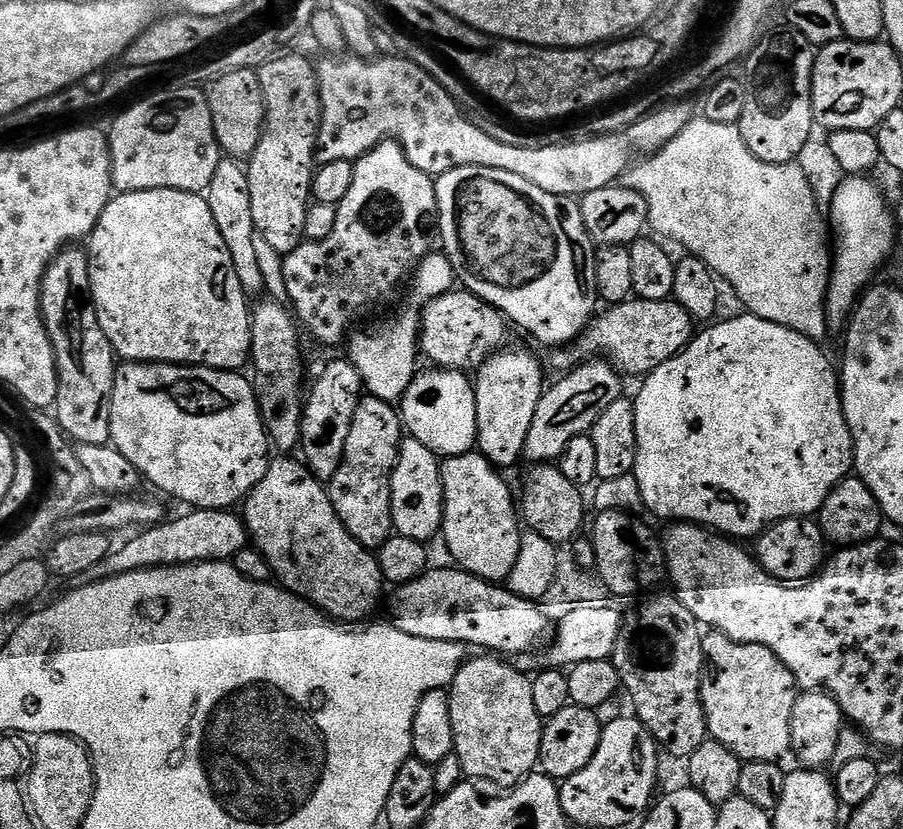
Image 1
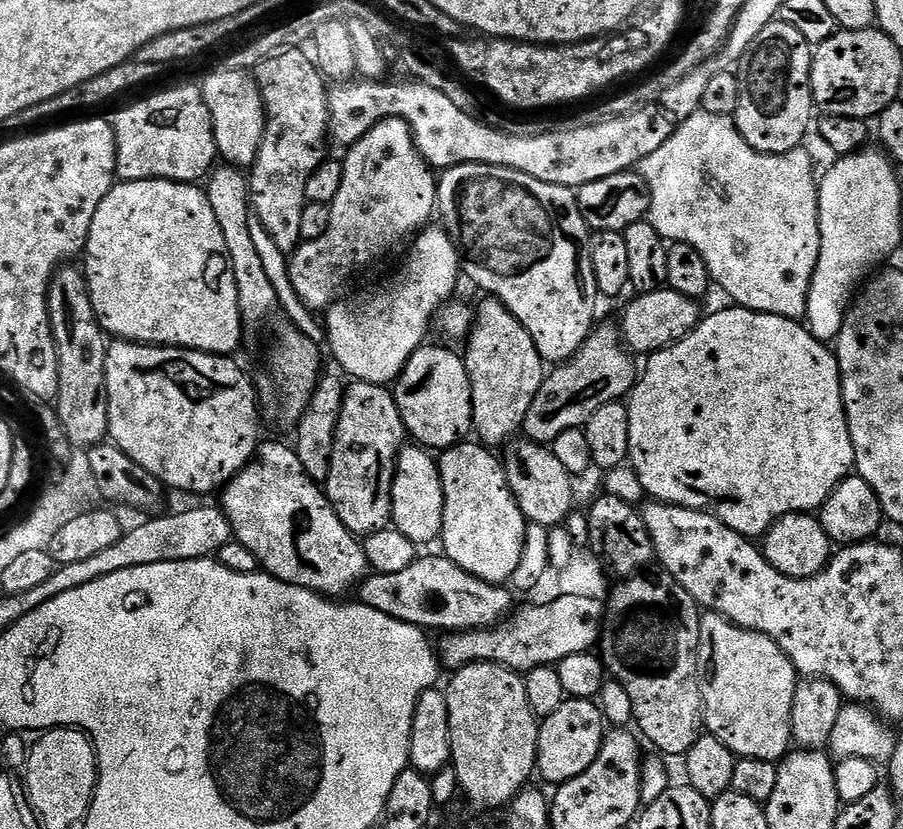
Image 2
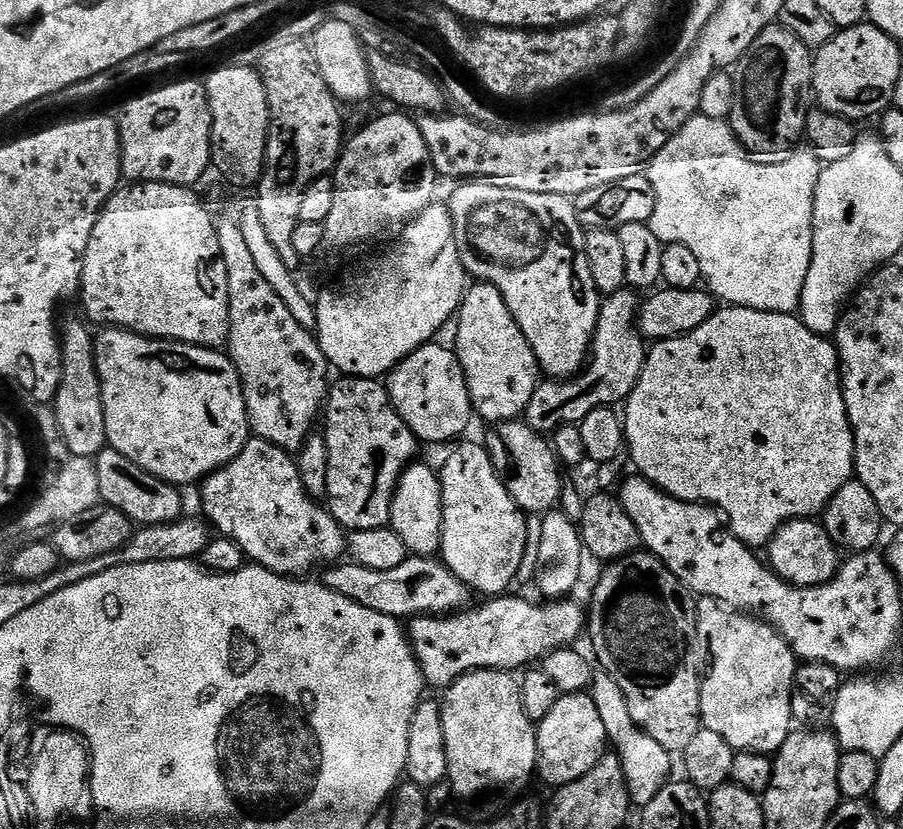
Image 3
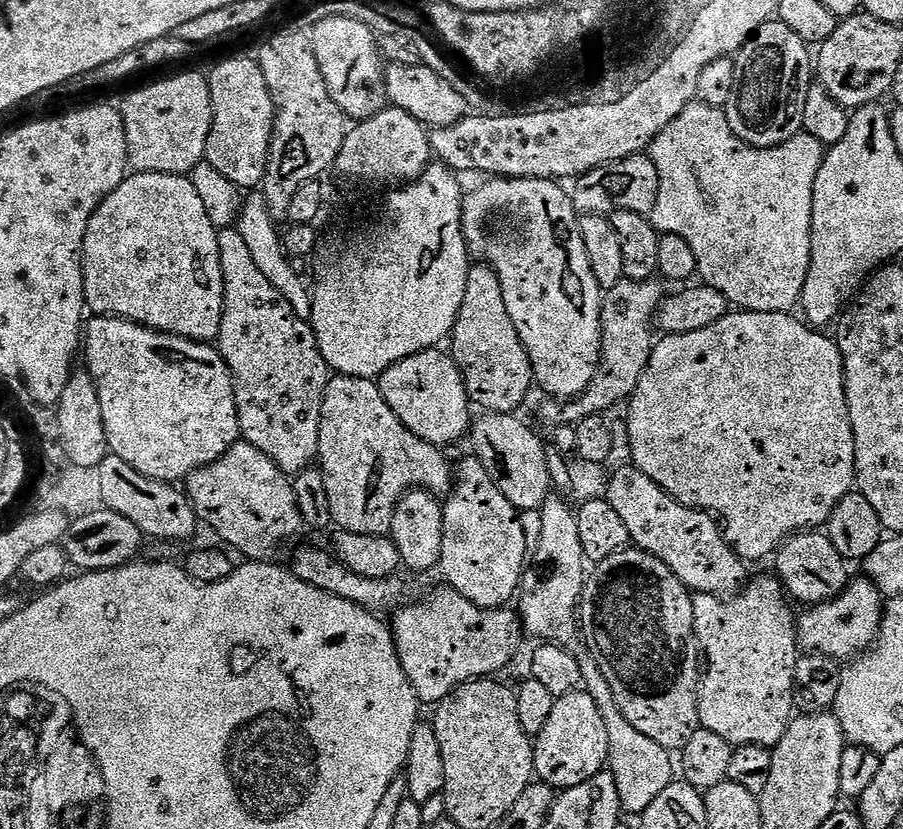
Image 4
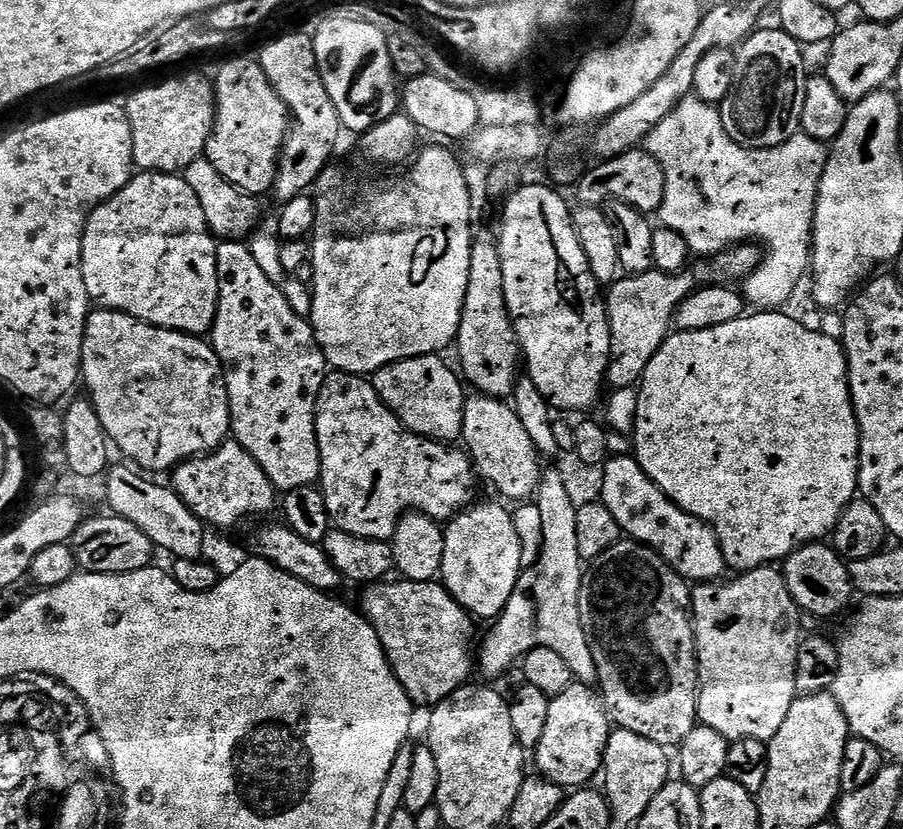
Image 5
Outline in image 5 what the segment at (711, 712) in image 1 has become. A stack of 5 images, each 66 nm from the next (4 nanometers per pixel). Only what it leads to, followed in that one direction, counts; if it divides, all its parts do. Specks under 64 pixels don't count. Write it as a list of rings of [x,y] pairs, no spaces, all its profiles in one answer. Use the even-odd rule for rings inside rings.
[[[779,567],[755,568],[752,572],[745,572],[735,578],[737,580],[732,580],[729,584],[724,584],[725,582],[700,582],[692,588],[692,622],[696,630],[696,666],[700,670],[696,714],[703,727],[718,730],[718,734],[722,734],[730,742],[746,738],[767,742],[774,738],[774,734],[778,734],[778,730],[782,730],[782,722],[786,722],[786,714],[790,714],[790,706],[798,699],[796,663],[802,639],[802,631],[800,632],[802,613],[800,607],[794,602],[794,598],[784,581],[784,573]]]

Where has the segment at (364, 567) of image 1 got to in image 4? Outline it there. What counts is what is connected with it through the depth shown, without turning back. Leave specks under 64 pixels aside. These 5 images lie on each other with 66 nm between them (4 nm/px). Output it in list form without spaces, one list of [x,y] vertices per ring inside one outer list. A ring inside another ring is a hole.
[[[238,442],[222,458],[213,464],[206,465],[192,473],[186,481],[186,495],[192,508],[196,511],[197,521],[209,524],[226,543],[229,549],[238,551],[252,562],[268,562],[287,540],[292,540],[300,531],[305,531],[306,525],[298,510],[298,502],[292,489],[292,480],[258,446]]]

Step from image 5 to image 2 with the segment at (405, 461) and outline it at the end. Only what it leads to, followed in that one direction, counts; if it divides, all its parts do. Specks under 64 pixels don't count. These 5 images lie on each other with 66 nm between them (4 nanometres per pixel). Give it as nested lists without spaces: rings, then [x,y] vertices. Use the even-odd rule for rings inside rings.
[[[349,383],[344,389],[344,405],[336,423],[326,495],[353,536],[363,538],[391,525],[392,480],[396,477],[396,457],[405,444],[406,429],[395,395],[383,384]]]

